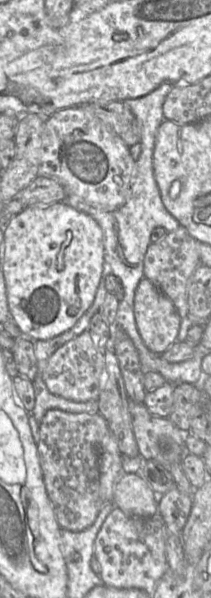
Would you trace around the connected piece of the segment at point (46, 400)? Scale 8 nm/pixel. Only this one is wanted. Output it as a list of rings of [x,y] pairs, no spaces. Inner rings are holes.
[[[43,383],[36,389],[35,405],[29,412],[39,423],[46,411],[60,409],[71,413],[98,413],[98,400],[76,402],[52,394]]]

